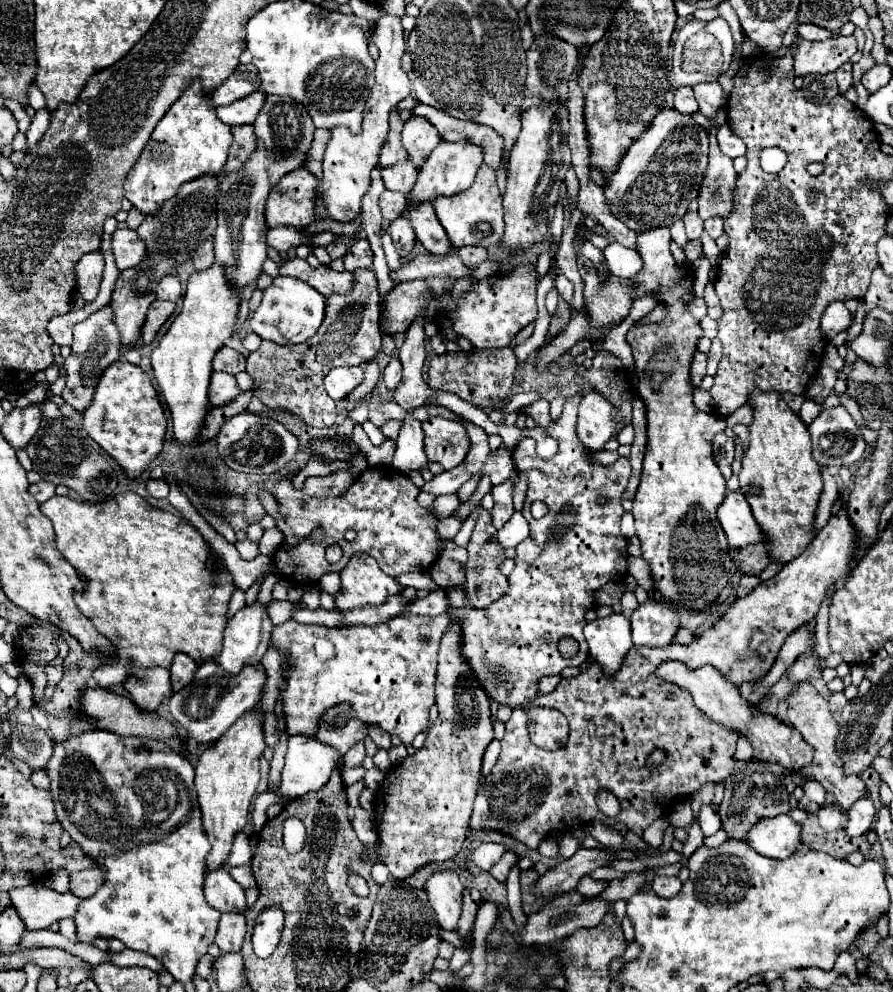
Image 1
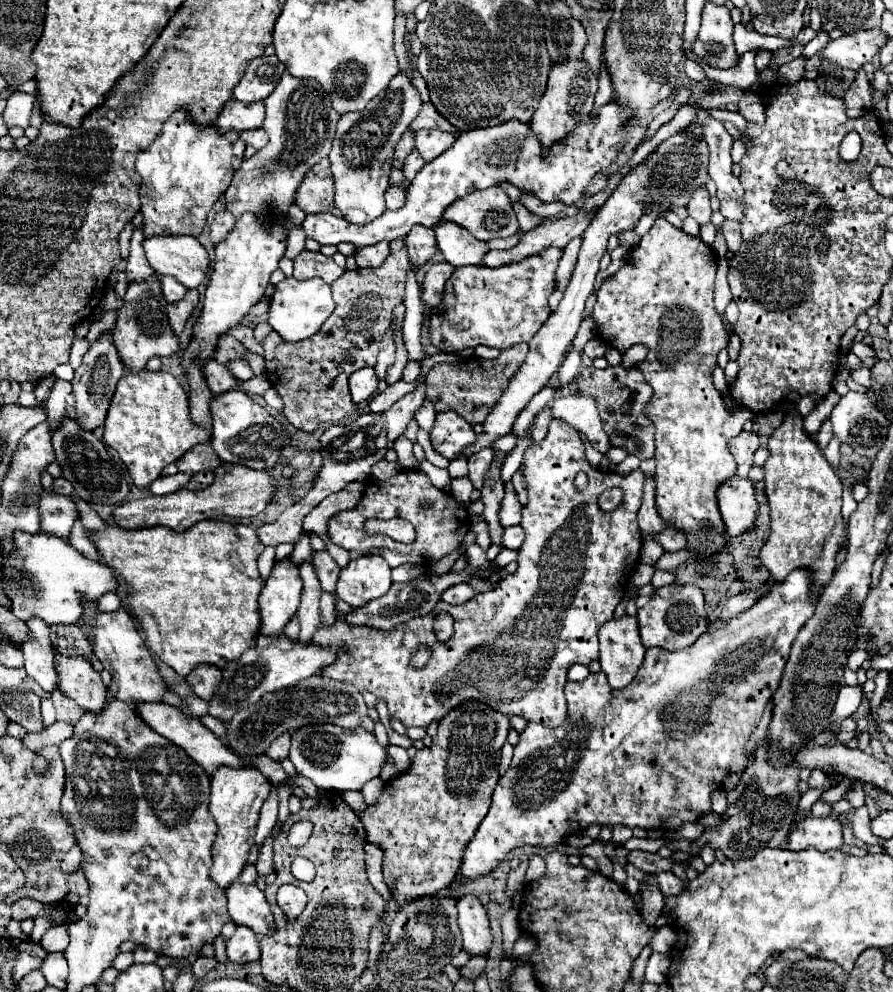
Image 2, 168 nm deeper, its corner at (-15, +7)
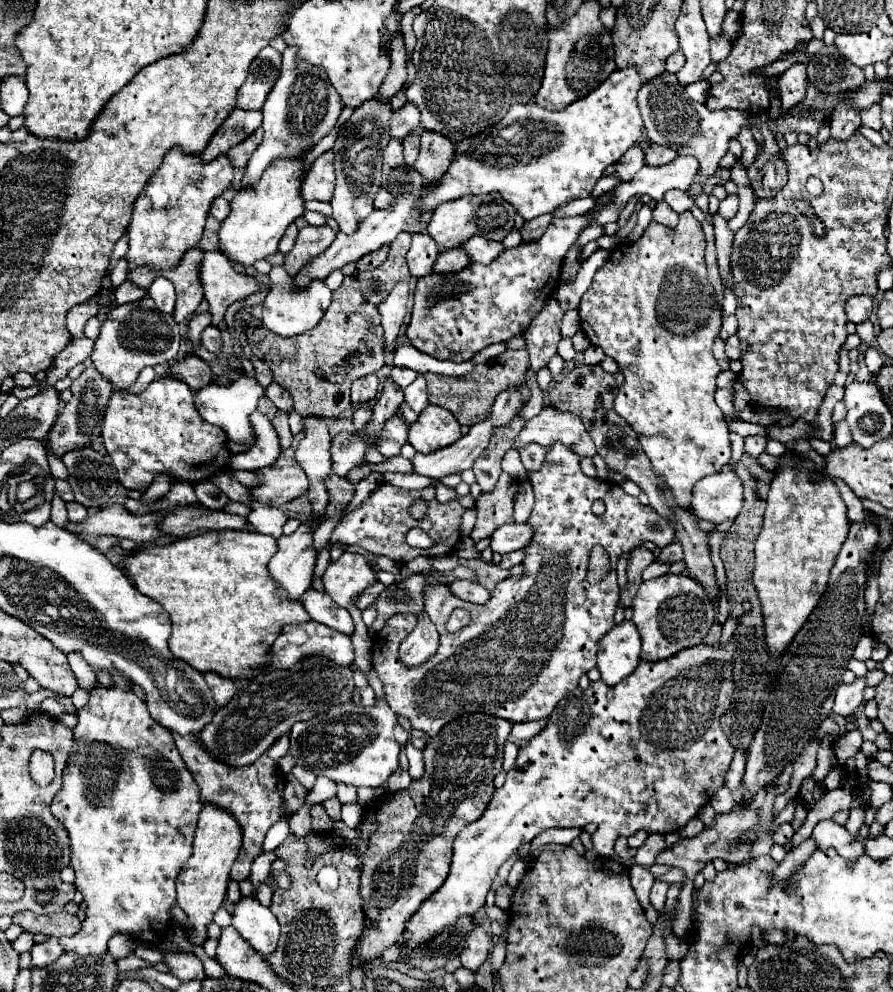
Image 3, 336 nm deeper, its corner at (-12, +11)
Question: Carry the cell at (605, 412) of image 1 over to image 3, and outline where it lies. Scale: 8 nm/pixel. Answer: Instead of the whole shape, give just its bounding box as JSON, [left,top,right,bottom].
[514,406,596,456]

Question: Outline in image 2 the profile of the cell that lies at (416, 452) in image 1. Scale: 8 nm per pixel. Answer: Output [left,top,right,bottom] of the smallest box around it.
[415,400,435,430]

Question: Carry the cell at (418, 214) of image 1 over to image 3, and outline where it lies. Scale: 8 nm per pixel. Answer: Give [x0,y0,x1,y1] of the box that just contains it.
[460,236,504,264]

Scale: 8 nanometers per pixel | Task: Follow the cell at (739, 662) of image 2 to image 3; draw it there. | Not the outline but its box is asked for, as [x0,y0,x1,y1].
[404,634,740,948]

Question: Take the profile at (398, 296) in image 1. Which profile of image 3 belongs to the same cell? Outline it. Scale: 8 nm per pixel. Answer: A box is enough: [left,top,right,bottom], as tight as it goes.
[432,250,470,274]

